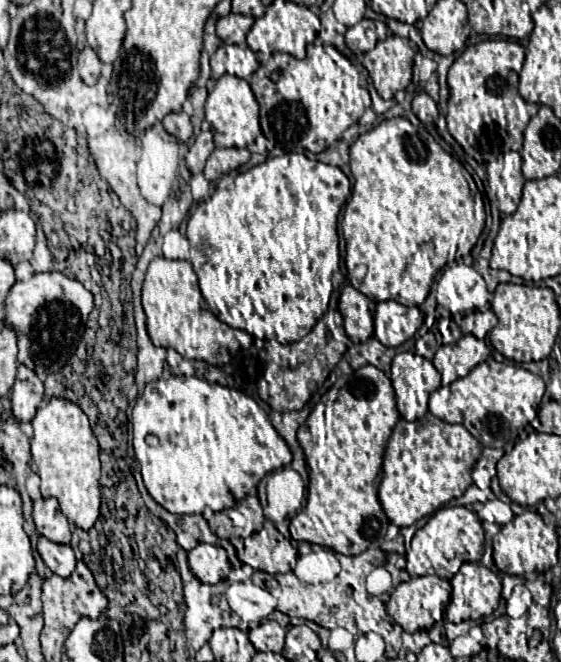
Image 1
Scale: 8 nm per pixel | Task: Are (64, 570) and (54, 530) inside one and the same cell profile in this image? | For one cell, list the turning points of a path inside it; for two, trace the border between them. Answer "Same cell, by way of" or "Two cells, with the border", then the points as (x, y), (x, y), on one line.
Two cells, with the border (40, 535), (45, 536), (45, 538), (48, 538), (49, 540), (51, 540), (51, 542), (57, 542), (57, 544), (62, 545), (70, 545)

